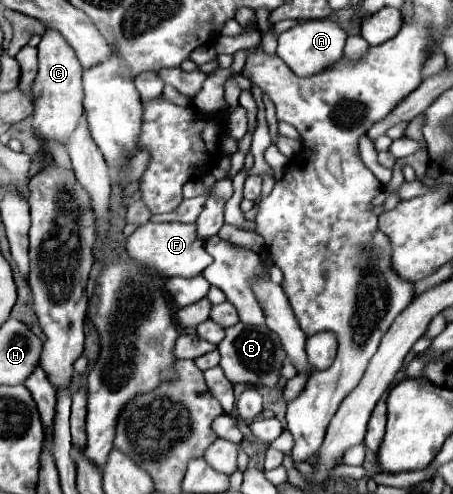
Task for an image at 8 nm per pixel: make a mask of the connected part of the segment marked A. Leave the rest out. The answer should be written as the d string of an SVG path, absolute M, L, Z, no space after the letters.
M332 19L302 21L302 23L294 25L292 29L280 33L276 53L296 75L308 77L308 75L324 69L324 65L332 65L332 61L338 61L342 57L346 37L348 37L348 33Z

